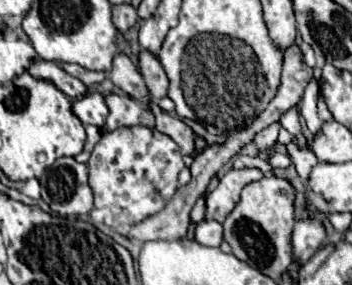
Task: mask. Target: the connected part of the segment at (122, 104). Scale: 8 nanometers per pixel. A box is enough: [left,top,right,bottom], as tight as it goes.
[103,94,155,132]

